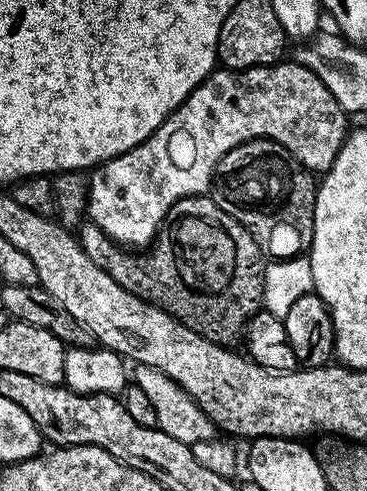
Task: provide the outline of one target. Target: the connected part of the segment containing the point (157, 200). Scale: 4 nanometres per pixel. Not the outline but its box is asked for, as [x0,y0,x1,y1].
[86,59,349,247]

